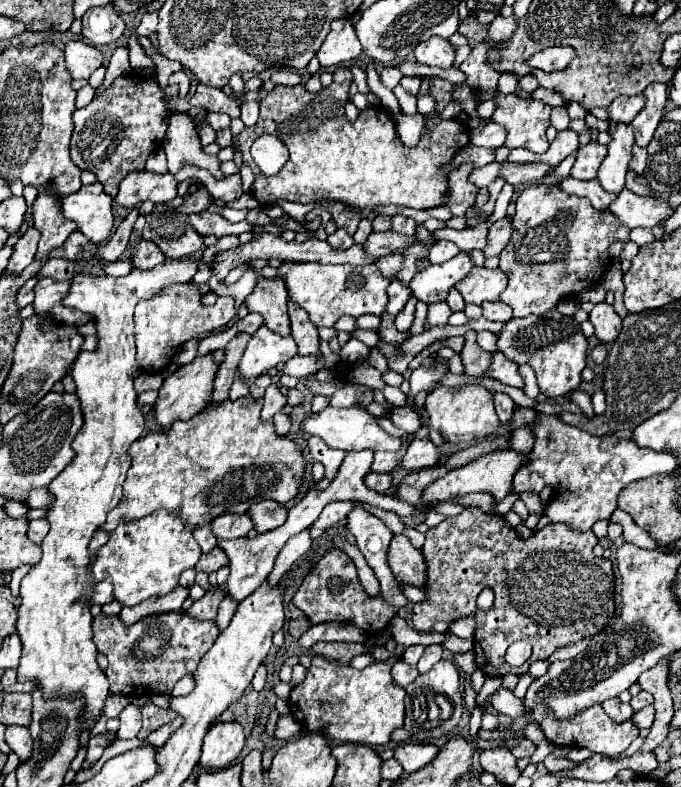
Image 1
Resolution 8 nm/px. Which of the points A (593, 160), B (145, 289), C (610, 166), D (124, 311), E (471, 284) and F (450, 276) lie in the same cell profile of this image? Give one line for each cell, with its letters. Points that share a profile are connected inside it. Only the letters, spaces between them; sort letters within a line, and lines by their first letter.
A
B D
C
E
F

